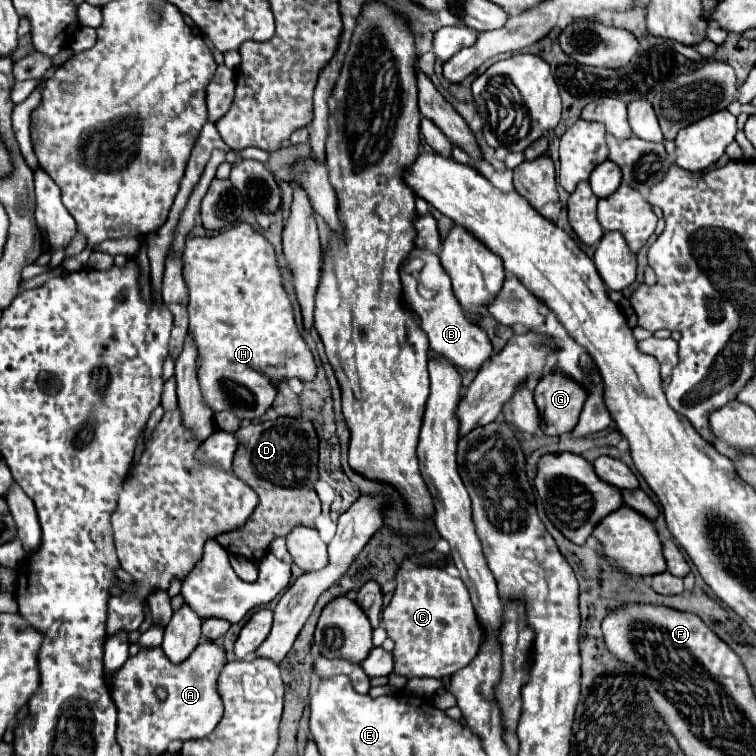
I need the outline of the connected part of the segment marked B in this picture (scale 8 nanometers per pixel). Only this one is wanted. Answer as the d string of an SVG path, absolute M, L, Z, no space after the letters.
M414 249L414 251L412 251L412 257L420 257L420 259L426 263L426 265L424 265L424 269L420 271L420 279L422 279L422 283L424 283L426 287L430 287L430 289L434 289L434 291L436 291L436 295L434 295L432 299L422 299L422 297L418 295L418 283L420 283L420 279L414 279L412 275L408 275L408 273L404 273L404 271L402 271L404 303L406 303L406 307L408 307L408 309L412 309L412 311L416 311L416 313L418 313L418 317L420 317L420 327L422 327L422 329L426 331L426 335L428 335L430 349L432 349L432 351L436 351L436 353L440 353L440 355L444 355L444 357L448 357L452 363L456 363L456 367L460 367L460 369L464 369L464 371L478 371L480 367L484 367L484 363L490 363L490 359L494 357L494 347L492 347L490 337L488 337L488 335L486 335L486 333L484 333L478 325L470 323L470 321L464 317L462 309L460 309L460 305L458 305L458 301L456 301L456 297L454 297L454 293L452 293L450 277L448 277L448 275L446 275L446 271L442 269L438 255L436 255L436 253L430 253L430 251Z

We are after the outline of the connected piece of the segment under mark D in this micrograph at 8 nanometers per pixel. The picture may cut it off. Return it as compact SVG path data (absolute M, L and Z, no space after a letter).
M284 417L256 425L252 423L248 427L240 427L234 435L240 441L234 457L234 475L256 491L260 505L256 505L256 511L248 517L244 527L226 531L220 535L218 543L230 555L260 561L266 555L272 539L286 537L298 525L314 527L316 517L320 515L320 499L314 491L314 483L318 479L320 439L314 423L302 417Z

